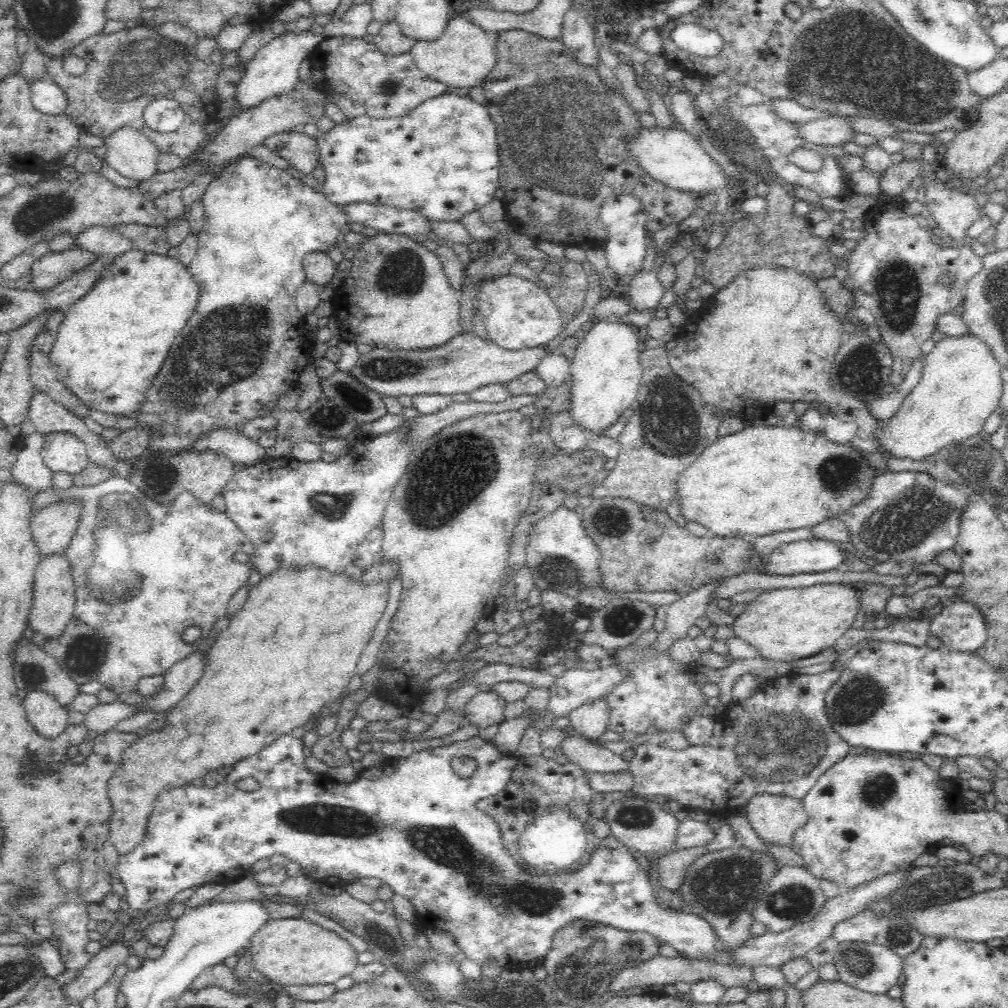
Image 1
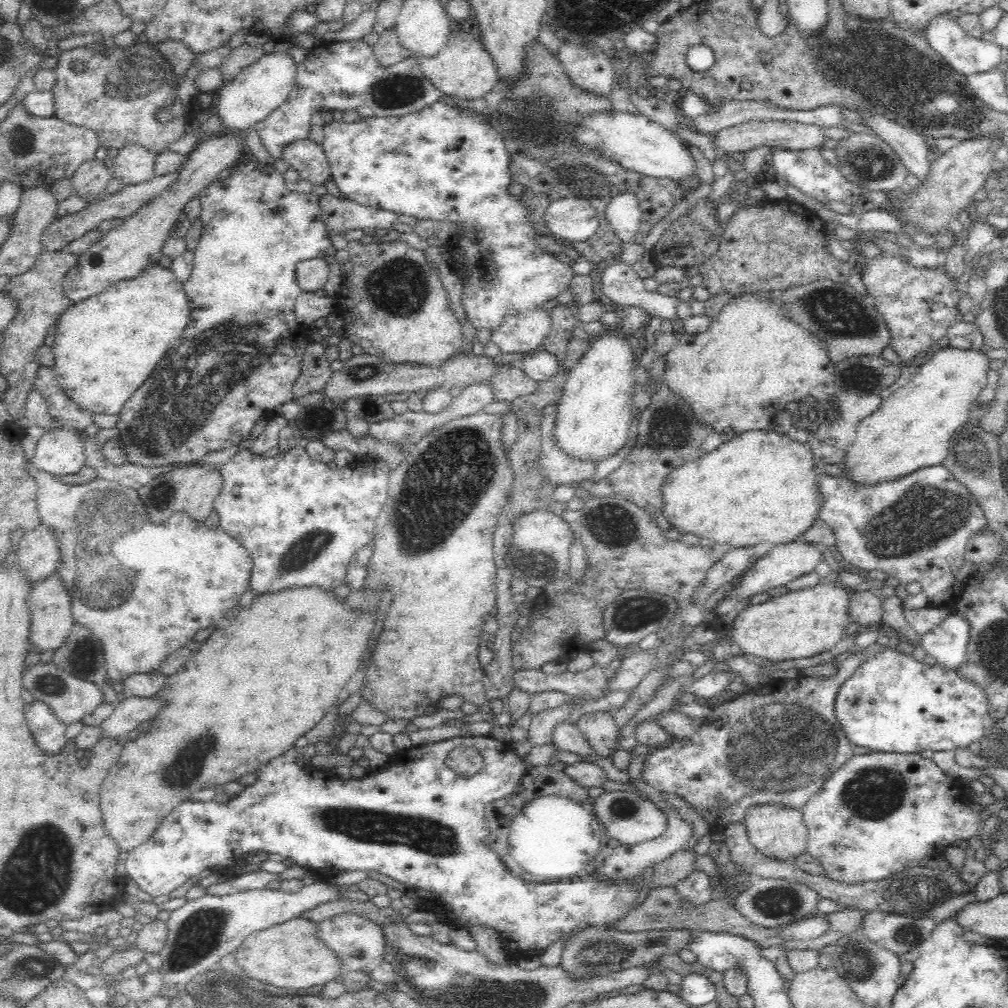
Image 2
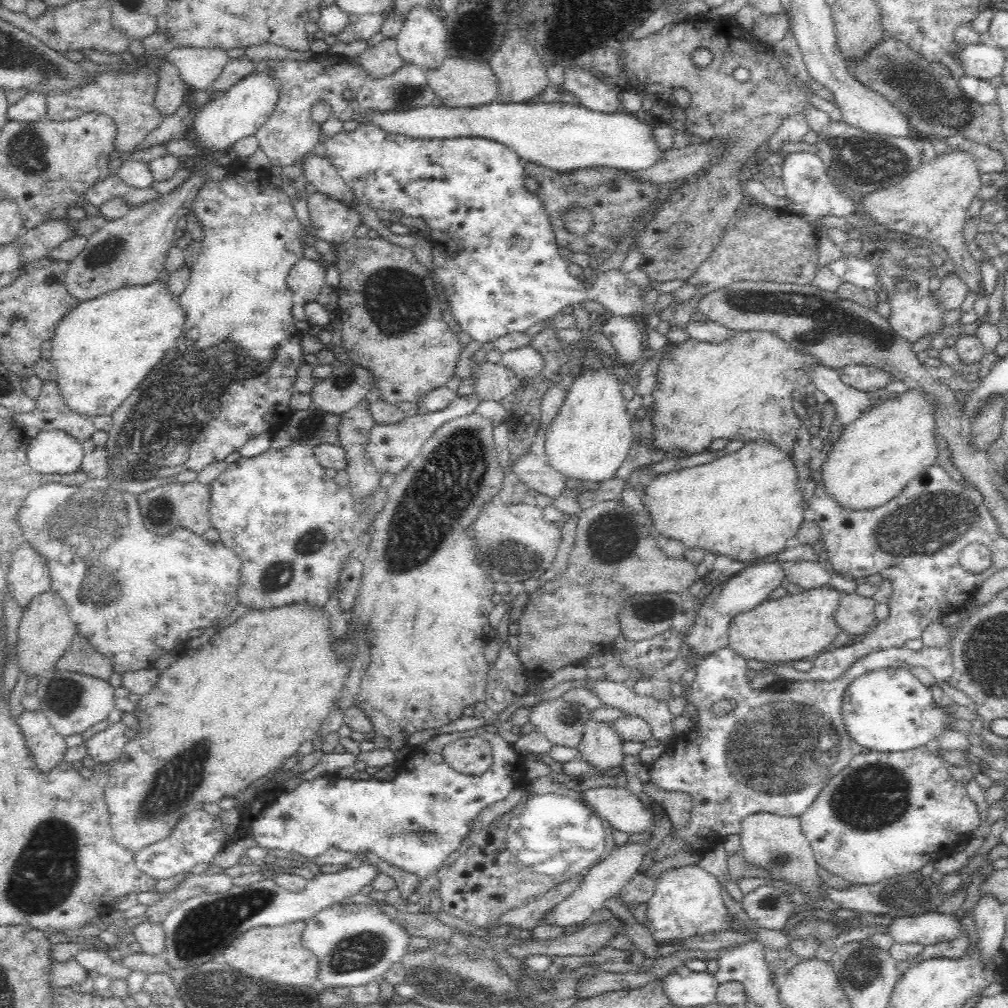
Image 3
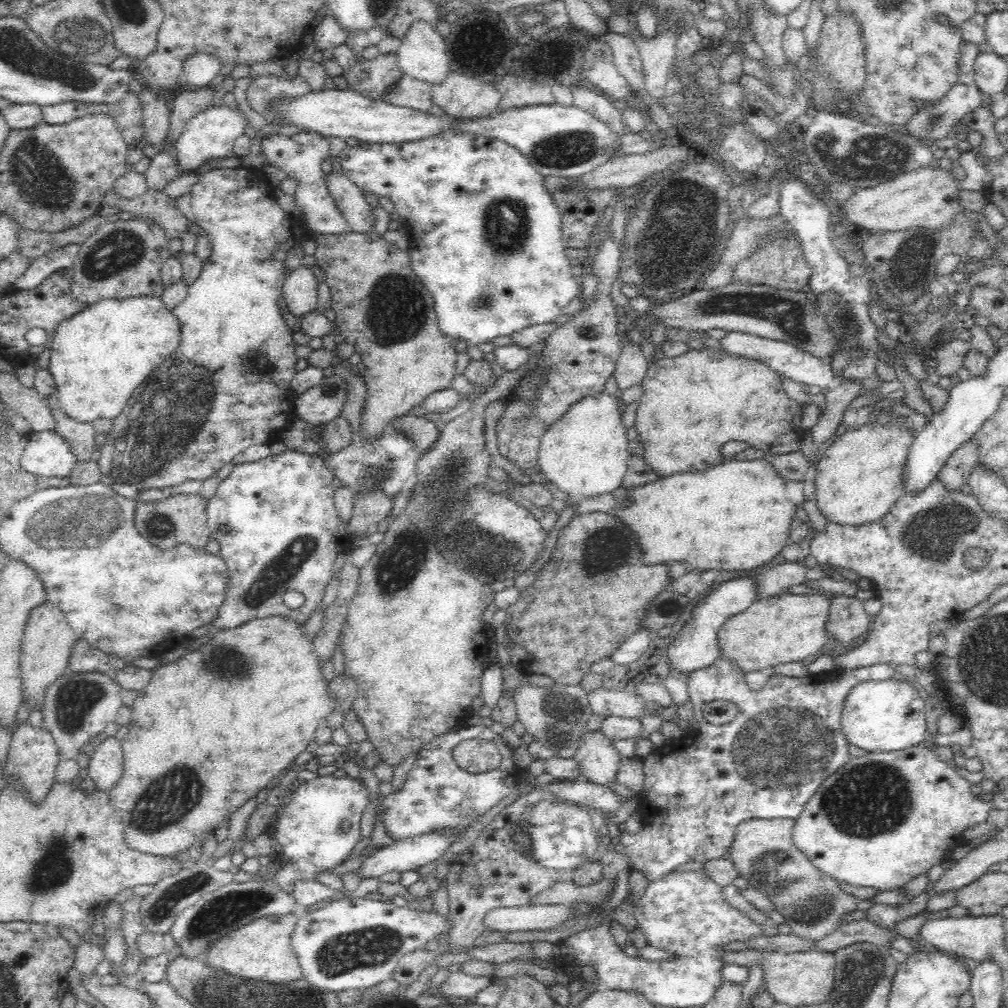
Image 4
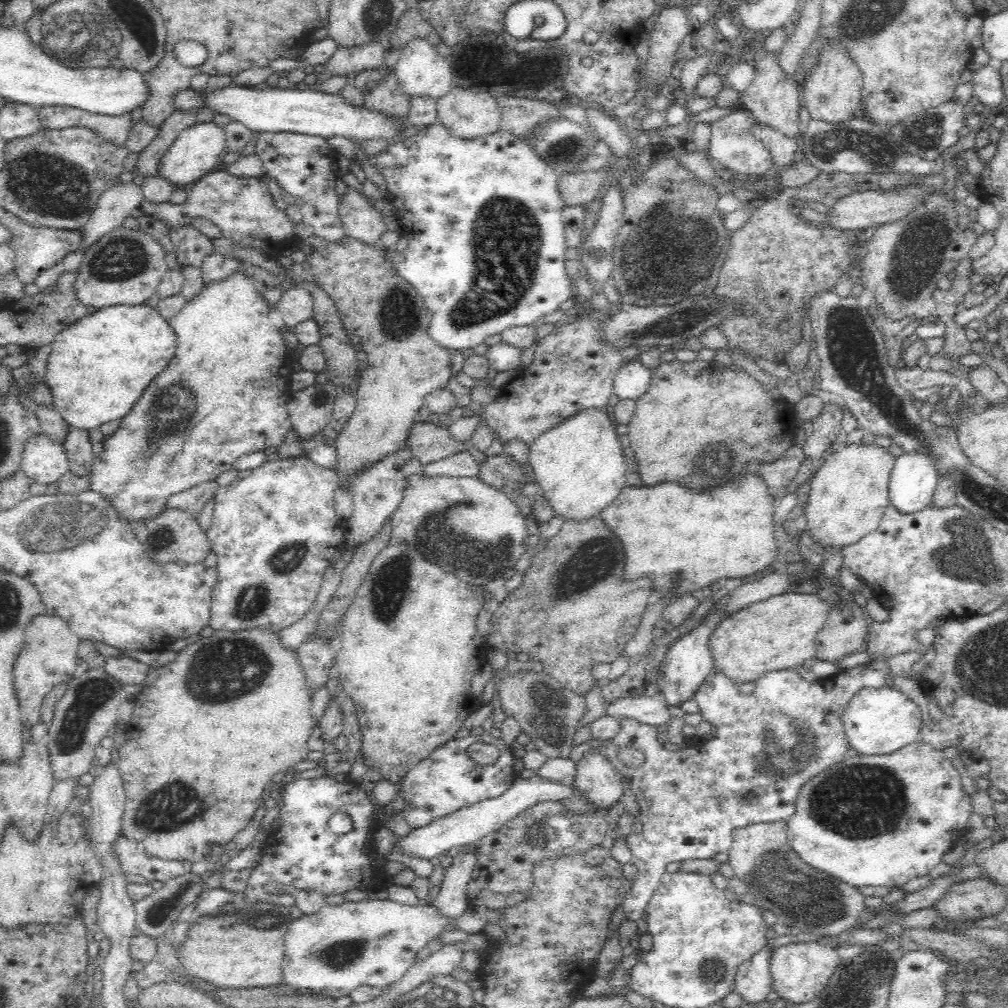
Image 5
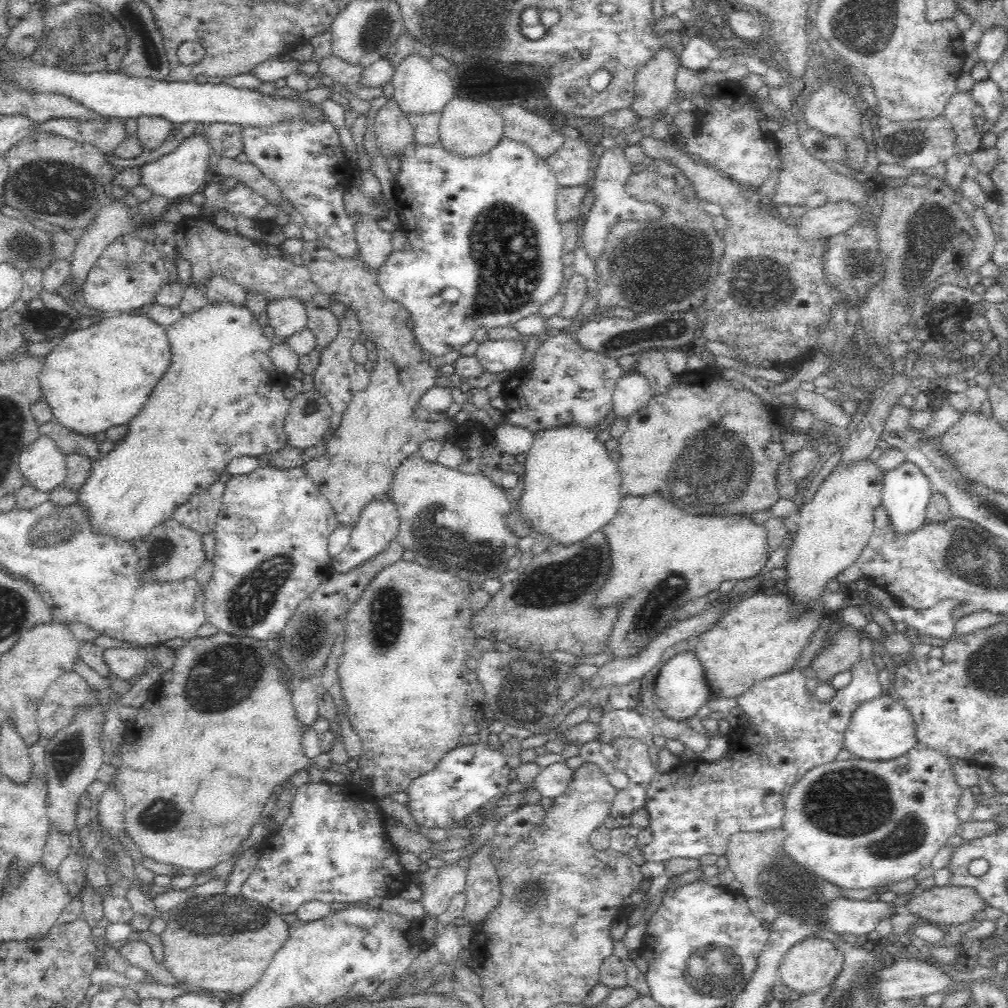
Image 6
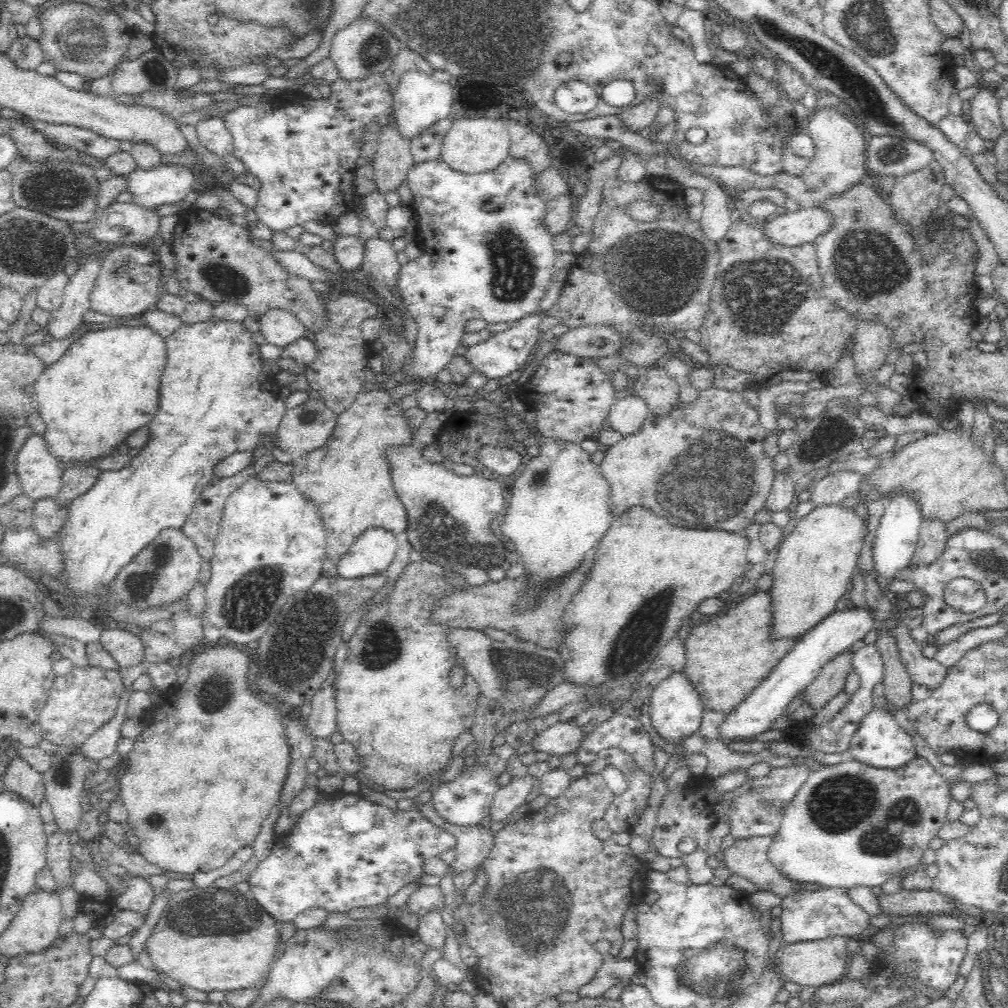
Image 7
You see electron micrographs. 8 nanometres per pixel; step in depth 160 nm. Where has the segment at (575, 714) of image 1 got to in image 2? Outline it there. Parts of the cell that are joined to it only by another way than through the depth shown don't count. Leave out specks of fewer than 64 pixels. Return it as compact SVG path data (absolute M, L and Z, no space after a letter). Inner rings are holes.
M596 710L584 714L577 720L576 725L600 758L610 757L610 754L616 750L619 727L610 711Z

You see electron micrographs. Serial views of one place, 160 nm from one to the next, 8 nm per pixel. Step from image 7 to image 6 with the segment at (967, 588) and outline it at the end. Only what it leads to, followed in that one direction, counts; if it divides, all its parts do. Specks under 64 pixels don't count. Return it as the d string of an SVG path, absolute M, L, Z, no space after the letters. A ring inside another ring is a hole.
M871 584L866 593L886 608L890 618L911 631L917 631L924 636L934 636L948 640L955 633L956 623L952 618L954 608L960 607L956 599L945 599L929 609L914 609L899 606L884 589Z

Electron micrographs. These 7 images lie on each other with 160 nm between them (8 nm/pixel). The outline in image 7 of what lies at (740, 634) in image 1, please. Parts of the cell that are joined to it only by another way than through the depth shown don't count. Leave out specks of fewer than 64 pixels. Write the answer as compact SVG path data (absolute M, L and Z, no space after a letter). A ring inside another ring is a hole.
M755 591L750 597L730 604L726 616L717 616L698 626L689 624L692 628L684 640L686 664L681 672L692 685L702 708L728 714L792 650L794 640L769 638L771 610L768 592Z

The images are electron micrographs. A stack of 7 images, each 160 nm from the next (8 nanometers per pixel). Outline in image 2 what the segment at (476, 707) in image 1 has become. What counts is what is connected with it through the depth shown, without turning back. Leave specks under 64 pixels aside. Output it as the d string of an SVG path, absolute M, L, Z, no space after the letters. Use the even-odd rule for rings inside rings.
M478 412L476 414L462 416L452 419L430 430L426 436L423 436L406 455L406 458L396 468L392 469L388 479L388 498L384 503L380 516L376 518L376 532L373 538L374 554L368 564L368 576L366 576L366 588L374 588L374 590L382 590L382 588L390 588L390 592L394 594L394 602L390 606L390 612L384 621L383 631L377 638L375 650L370 661L370 668L366 672L365 679L361 687L358 689L362 693L363 700L371 702L379 712L383 712L392 720L412 720L420 714L432 714L434 710L438 710L442 706L442 698L450 696L450 694L460 694L464 696L466 702L472 703L480 711L483 707L489 706L489 713L492 719L488 722L494 722L498 714L504 712L507 708L506 702L501 698L489 700L485 695L485 688L482 686L482 668L478 662L478 644L480 644L480 634L484 630L486 618L495 606L496 601L496 576L497 567L495 566L494 555L494 534L496 532L496 524L498 524L498 516L502 514L501 510L509 501L511 490L514 482L514 471L510 466L508 454L512 444L508 444L502 440L500 430L502 430L503 422L500 415L493 415L489 412Z

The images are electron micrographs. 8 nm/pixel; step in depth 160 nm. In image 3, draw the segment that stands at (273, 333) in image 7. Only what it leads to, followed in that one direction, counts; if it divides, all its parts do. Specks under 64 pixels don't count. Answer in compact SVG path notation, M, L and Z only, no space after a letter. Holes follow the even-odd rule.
M305 257L300 259L288 273L286 282L288 288L292 291L294 298L300 298L304 302L314 302L320 294L320 289L326 285L325 275L328 267L326 263L320 263L316 260L306 259Z

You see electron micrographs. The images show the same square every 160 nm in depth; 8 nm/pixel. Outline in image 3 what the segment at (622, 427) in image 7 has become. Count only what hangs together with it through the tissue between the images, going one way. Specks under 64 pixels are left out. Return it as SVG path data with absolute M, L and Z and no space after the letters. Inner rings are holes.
M609 315L600 321L600 330L611 340L621 365L630 366L644 354L641 330L644 322L639 318L636 320L622 315Z

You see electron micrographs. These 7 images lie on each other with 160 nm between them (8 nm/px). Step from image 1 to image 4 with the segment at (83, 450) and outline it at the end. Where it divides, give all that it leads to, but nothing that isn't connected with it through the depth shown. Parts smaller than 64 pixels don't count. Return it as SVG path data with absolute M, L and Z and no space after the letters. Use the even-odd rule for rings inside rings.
M33 431L22 451L22 468L36 477L67 478L77 463L66 441L56 431Z

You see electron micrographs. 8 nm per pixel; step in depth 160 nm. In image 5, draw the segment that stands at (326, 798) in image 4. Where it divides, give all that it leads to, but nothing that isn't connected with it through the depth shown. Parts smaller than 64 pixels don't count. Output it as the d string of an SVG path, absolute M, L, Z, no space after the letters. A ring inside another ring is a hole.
M332 776L320 778L300 778L288 783L280 798L284 805L280 808L280 826L271 832L269 838L260 846L260 860L250 869L247 886L243 891L245 902L255 906L260 902L289 908L296 902L296 896L291 893L269 893L264 889L266 882L292 885L298 890L313 890L324 896L344 896L350 890L363 890L369 893L385 890L394 884L388 877L390 874L380 874L376 866L378 851L374 847L374 808L368 794L361 785L356 786L347 780L339 782ZM338 811L348 812L352 817L352 830L346 834L332 834L326 826L327 818Z

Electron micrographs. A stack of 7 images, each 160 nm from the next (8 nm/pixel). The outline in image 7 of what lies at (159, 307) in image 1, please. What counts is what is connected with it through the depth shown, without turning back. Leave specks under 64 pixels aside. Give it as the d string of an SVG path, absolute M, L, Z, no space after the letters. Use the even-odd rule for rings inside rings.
M148 326L105 328L84 333L64 356L47 366L33 388L36 411L44 421L45 449L63 466L96 467L96 462L118 452L126 438L152 422L160 410L160 380L167 359L165 339Z

